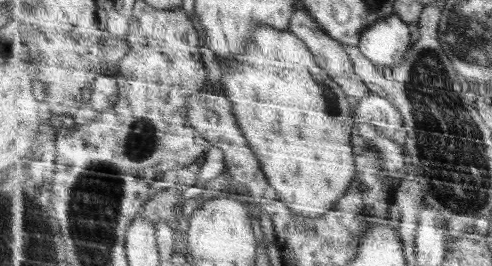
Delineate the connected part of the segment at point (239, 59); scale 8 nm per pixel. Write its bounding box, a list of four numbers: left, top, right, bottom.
[221,26,358,219]

